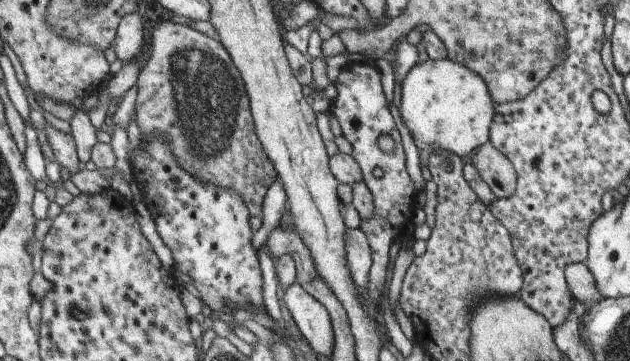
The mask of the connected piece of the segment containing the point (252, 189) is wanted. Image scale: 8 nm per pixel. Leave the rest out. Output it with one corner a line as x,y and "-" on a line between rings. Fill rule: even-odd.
170,20
157,24
151,38
152,55
135,84
138,87
135,118
141,131
142,147
146,147
150,137
160,133
172,145
172,155
182,169
192,173
198,181
240,193
246,201
250,217
255,215
261,218
266,192
274,183
277,171
262,149
242,76
230,54
220,40

